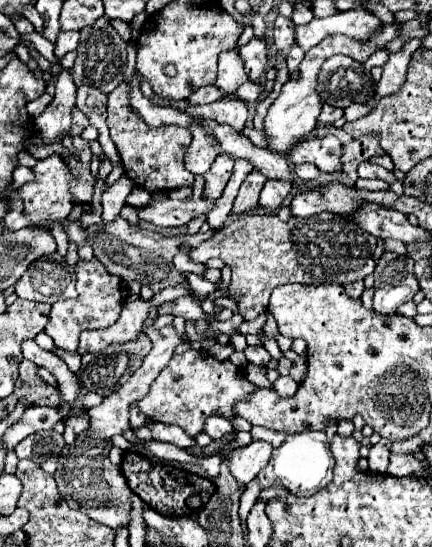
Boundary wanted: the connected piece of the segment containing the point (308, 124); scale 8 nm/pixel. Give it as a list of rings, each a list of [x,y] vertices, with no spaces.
[[[385,24],[385,28],[381,32],[377,32],[377,36],[369,42],[357,42],[357,40],[349,40],[347,36],[327,36],[319,46],[311,48],[301,66],[299,66],[299,74],[301,78],[299,80],[289,80],[281,94],[277,96],[277,100],[271,104],[267,116],[265,116],[265,122],[263,122],[263,136],[267,140],[267,148],[275,154],[281,154],[285,156],[287,152],[291,152],[291,148],[299,142],[303,142],[311,130],[315,128],[317,124],[317,116],[321,112],[321,98],[315,90],[315,84],[317,84],[317,74],[321,70],[321,64],[333,56],[333,54],[343,54],[343,56],[351,56],[355,58],[357,62],[365,62],[373,52],[377,52],[379,48],[383,48],[387,42],[391,42],[393,38],[397,38],[397,24]]]

